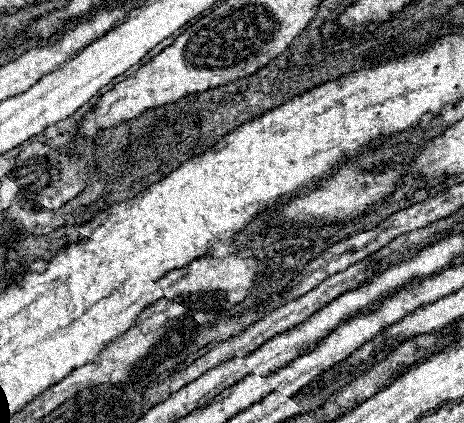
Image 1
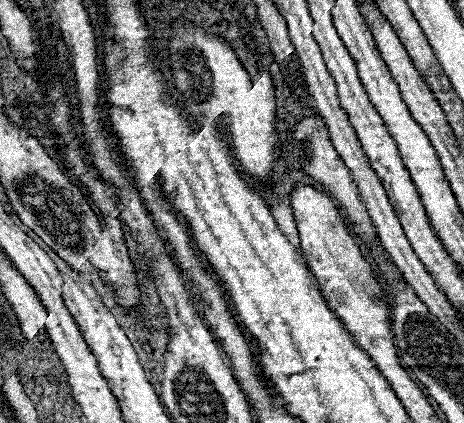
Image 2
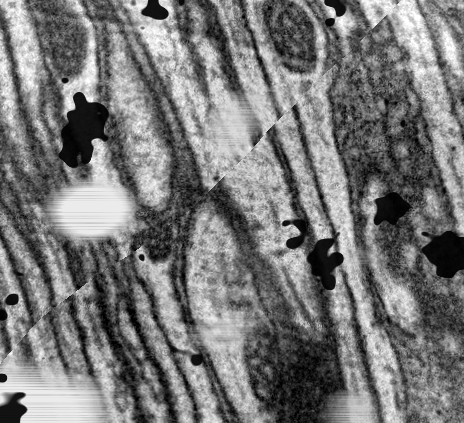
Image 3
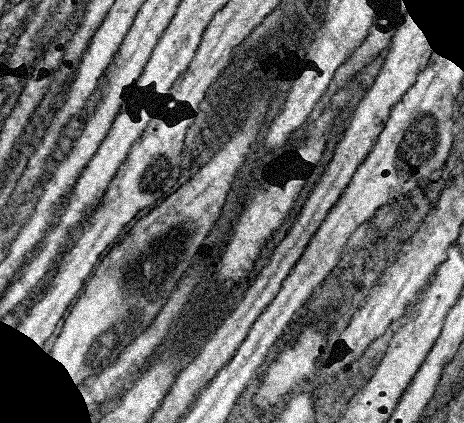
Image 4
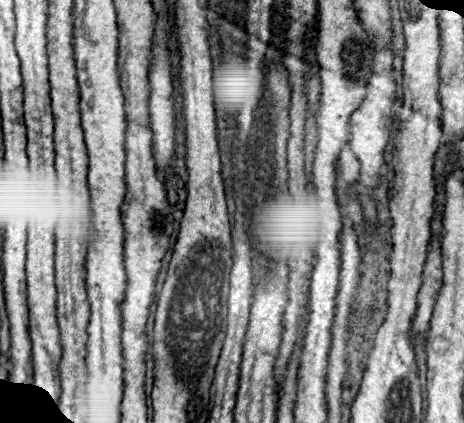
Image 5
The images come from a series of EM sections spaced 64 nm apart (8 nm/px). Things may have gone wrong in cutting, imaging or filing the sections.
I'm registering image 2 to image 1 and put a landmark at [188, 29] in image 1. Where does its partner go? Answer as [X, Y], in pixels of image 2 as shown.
[51, 250]

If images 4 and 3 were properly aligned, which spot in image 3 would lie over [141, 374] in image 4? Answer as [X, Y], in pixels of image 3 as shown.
[311, 380]

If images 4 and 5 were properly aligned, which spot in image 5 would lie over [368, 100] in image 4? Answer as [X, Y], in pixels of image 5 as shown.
[288, 53]

